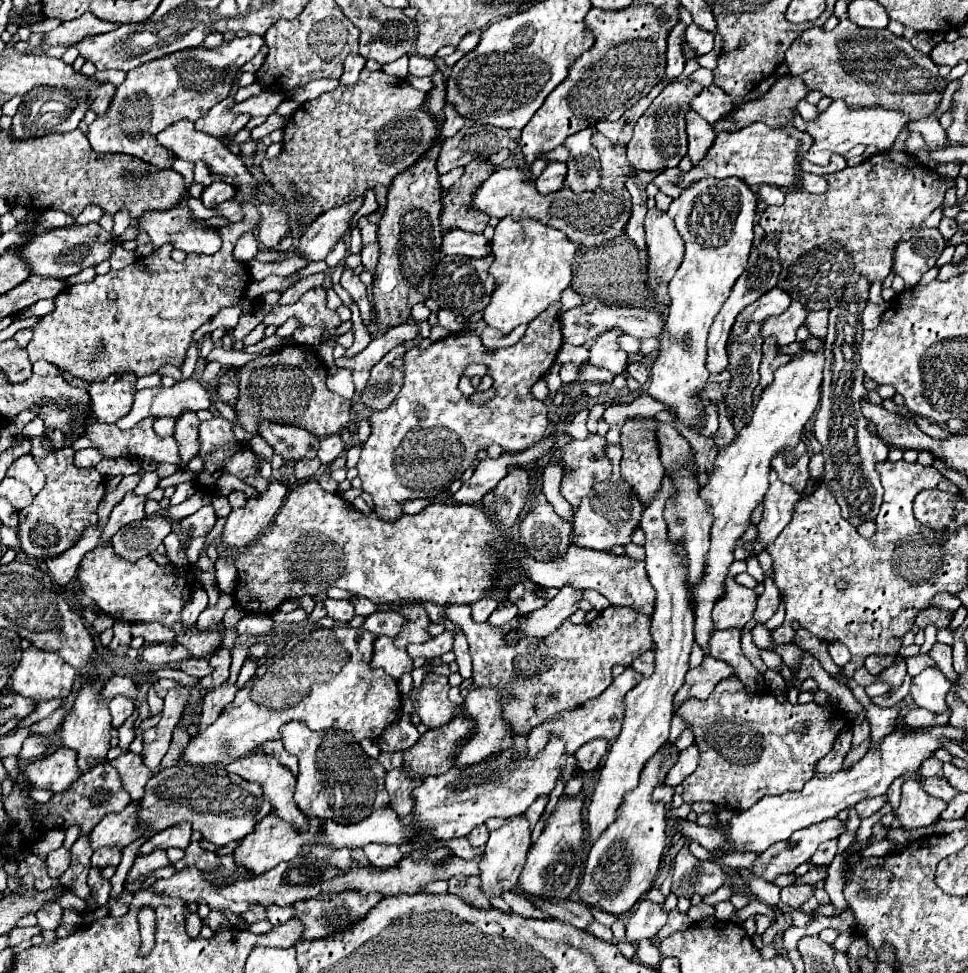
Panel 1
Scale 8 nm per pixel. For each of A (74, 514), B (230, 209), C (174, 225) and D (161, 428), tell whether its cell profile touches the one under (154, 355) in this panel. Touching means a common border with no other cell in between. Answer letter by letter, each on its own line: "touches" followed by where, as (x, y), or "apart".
A: apart
B: touches (242, 214)
C: touches (210, 253)
D: apart

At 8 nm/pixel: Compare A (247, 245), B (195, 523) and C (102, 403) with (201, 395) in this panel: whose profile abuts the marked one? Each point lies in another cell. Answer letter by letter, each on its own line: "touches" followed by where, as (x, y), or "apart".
A: apart
B: apart
C: touches (130, 410)

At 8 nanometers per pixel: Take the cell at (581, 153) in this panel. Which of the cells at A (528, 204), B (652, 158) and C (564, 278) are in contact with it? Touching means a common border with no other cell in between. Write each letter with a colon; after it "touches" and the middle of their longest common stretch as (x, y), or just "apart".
A: touches (600, 171)
B: apart
C: apart

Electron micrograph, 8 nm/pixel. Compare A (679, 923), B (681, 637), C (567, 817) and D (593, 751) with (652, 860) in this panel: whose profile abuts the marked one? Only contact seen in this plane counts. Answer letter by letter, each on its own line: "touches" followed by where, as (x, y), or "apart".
A: apart
B: touches (625, 795)
C: touches (583, 870)
D: apart

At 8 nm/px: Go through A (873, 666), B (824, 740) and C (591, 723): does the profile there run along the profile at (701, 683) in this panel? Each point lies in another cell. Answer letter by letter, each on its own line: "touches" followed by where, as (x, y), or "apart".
A: apart
B: touches (709, 695)
C: apart

